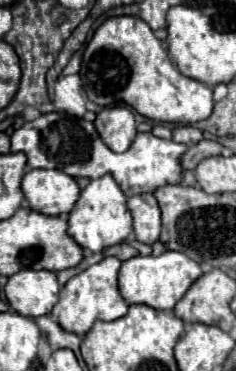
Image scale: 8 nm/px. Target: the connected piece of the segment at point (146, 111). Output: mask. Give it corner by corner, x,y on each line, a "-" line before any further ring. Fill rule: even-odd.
114,16
104,20
82,52
82,88
98,106
126,104
142,116
160,122
194,124
212,114
212,88
178,72
166,48
140,16

